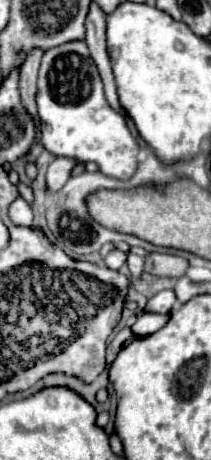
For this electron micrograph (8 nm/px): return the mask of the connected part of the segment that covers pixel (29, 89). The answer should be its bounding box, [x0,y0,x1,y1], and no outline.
[19,47,43,129]

